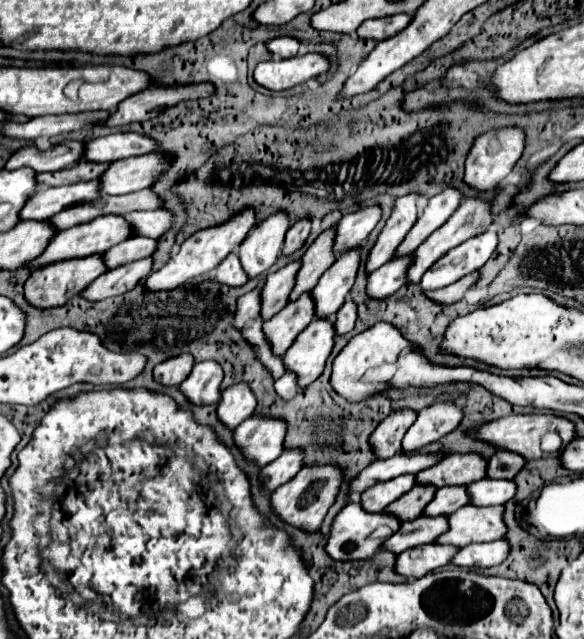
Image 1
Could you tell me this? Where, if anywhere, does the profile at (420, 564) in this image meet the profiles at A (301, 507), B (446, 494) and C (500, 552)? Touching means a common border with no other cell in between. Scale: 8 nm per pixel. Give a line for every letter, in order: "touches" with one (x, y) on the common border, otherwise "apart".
A: apart
B: apart
C: touches (453, 556)

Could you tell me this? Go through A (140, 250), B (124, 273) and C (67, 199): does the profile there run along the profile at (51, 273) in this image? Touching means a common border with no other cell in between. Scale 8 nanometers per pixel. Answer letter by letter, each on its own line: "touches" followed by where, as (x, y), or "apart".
A: touches (103, 262)
B: touches (92, 281)
C: apart

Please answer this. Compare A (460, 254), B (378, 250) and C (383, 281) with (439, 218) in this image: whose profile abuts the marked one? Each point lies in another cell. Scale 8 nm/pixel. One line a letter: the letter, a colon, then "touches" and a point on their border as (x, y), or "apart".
A: apart
B: touches (404, 237)
C: touches (402, 257)

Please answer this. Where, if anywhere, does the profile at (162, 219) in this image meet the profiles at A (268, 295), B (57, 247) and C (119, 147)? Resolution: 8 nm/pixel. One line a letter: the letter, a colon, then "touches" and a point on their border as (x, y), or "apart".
A: apart
B: touches (130, 226)
C: apart

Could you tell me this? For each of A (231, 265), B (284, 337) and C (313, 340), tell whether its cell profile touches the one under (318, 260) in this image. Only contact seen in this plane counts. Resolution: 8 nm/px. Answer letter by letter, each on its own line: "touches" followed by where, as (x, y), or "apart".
A: apart
B: touches (299, 296)
C: apart

